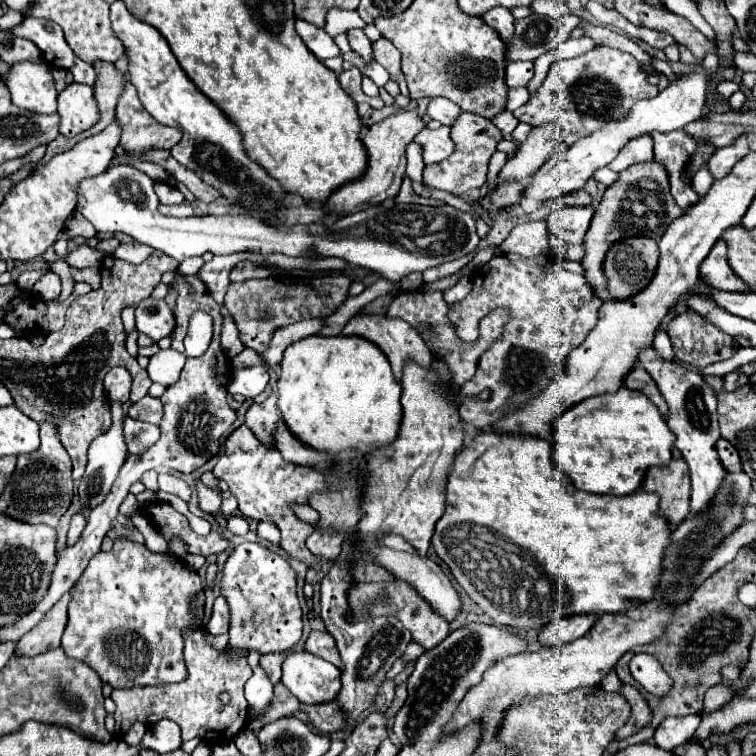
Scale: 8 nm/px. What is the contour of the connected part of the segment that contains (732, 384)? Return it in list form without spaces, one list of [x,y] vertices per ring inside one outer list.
[[[733,371],[733,373],[725,375],[725,377],[723,377],[723,381],[725,381],[725,389],[733,391],[733,389],[737,389],[737,387],[741,387],[741,385],[749,383],[749,377],[745,377],[745,375],[739,375],[737,371]]]

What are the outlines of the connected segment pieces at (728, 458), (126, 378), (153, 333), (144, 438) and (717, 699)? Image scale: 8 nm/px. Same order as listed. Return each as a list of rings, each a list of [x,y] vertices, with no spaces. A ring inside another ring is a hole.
[[[719,439],[717,441],[717,453],[719,453],[719,459],[723,463],[723,467],[729,471],[729,473],[735,473],[735,471],[741,471],[741,461],[739,461],[739,455],[735,451],[735,447],[725,441],[725,439]]]
[[[125,367],[109,369],[109,373],[105,375],[105,381],[103,381],[103,389],[105,389],[105,395],[109,401],[127,403],[129,393],[131,393],[131,373]]]
[[[147,297],[135,309],[135,327],[139,333],[145,333],[147,337],[159,341],[173,331],[175,317],[165,299],[157,301],[153,297]]]
[[[127,417],[123,421],[123,437],[125,437],[127,451],[141,455],[141,453],[145,453],[145,449],[149,449],[151,445],[157,443],[159,427]]]
[[[715,685],[705,693],[705,709],[703,711],[713,711],[719,709],[721,705],[725,705],[725,701],[729,701],[729,689],[725,689],[725,685]]]

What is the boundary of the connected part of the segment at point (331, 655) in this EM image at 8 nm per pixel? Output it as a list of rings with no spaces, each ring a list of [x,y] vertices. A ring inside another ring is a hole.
[[[311,631],[309,639],[307,639],[307,645],[305,649],[309,653],[315,653],[317,657],[333,663],[335,667],[341,669],[341,657],[337,653],[337,645],[333,641],[333,637],[329,633],[319,633],[319,631]]]

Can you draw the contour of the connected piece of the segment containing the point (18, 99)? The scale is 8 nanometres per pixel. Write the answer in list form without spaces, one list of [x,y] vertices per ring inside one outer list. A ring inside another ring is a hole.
[[[23,61],[17,65],[9,67],[9,73],[3,75],[5,85],[9,85],[9,93],[11,93],[11,101],[21,107],[21,109],[29,109],[35,113],[55,113],[57,111],[57,91],[55,91],[55,81],[53,75],[49,73],[49,65],[45,63],[31,63],[31,61]]]

